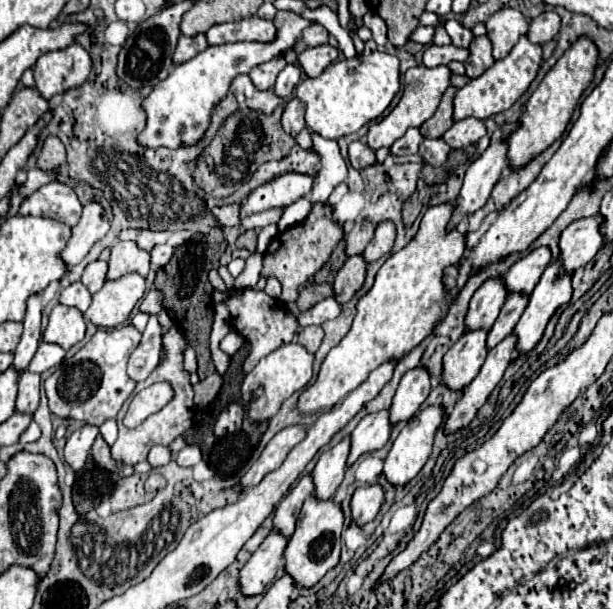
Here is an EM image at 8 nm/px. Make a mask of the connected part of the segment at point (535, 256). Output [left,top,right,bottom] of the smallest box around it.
[503,247,551,297]

